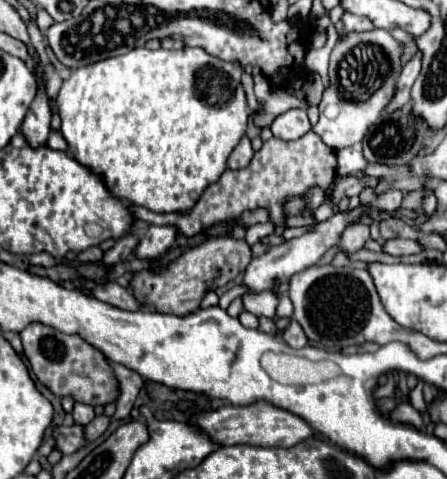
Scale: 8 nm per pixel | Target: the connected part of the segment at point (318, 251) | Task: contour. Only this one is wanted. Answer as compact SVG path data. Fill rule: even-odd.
M359 203L355 209L347 209L347 211L339 211L335 213L333 217L329 217L327 221L323 223L317 223L313 231L297 237L297 239L291 239L291 241L285 241L281 245L275 245L271 249L265 251L265 255L253 259L249 263L249 267L245 269L245 277L243 277L243 283L251 289L251 291L267 291L273 287L275 281L287 281L293 273L301 273L305 271L307 267L311 265L317 265L321 261L321 257L331 249L331 247L337 247L341 237L343 237L343 231L355 223L359 223L359 219L371 215L371 205L363 205Z

